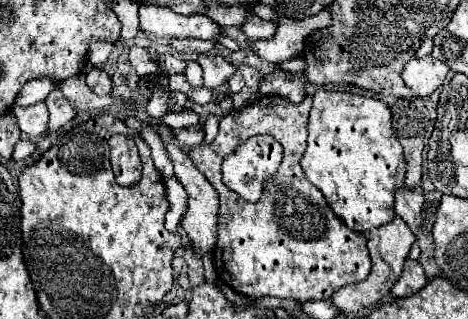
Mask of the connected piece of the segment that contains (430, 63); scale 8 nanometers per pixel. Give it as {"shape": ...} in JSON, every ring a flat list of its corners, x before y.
{"shape":[[431,55,423,57,423,59,411,59,405,69,403,69,403,81,407,87,413,89,415,95,431,95,437,87,441,87,447,79,449,67,437,59,433,59]]}

